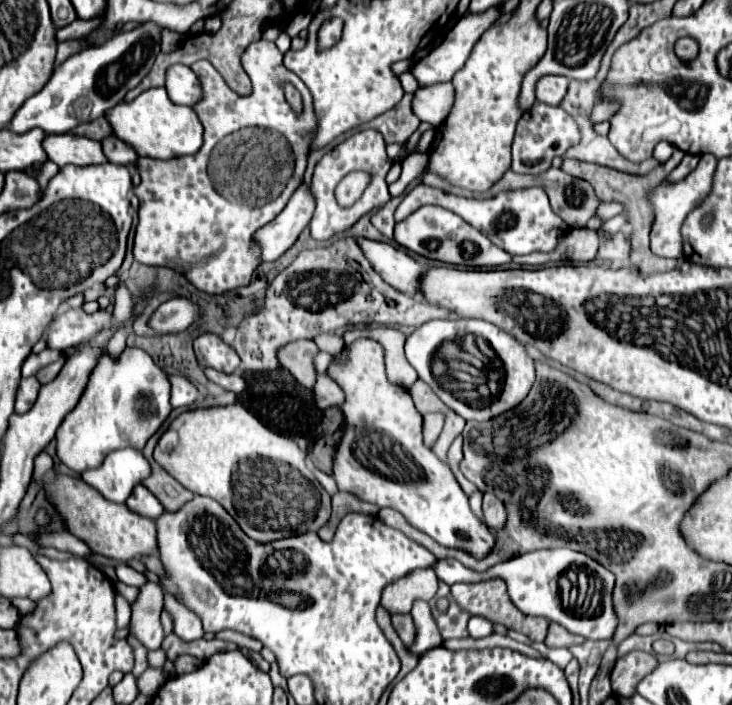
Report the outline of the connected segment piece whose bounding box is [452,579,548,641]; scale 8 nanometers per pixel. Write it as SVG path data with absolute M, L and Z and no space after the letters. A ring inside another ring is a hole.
M492 579L492 581L482 581L482 583L456 583L452 585L452 595L456 599L456 603L468 611L470 615L480 615L492 623L500 623L508 629L520 631L524 635L528 635L532 641L544 641L546 633L548 633L548 621L544 617L530 617L524 615L522 611L518 611L506 591L506 585L502 583L502 579Z

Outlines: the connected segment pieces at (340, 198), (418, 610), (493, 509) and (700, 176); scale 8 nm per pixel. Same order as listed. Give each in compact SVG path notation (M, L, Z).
M364 173L346 175L344 181L336 187L336 201L342 207L350 207L361 197L366 185L368 185L368 179Z
M414 601L414 607L412 607L412 617L414 617L414 623L416 623L416 641L414 645L409 647L411 653L415 655L422 655L426 651L440 647L442 645L442 635L432 619L432 613L430 613L430 607L426 601Z
M484 493L482 511L484 511L484 519L486 519L486 523L490 527L502 527L502 523L506 521L504 503L496 495L492 495L492 493Z
M700 155L698 167L690 175L686 175L682 181L676 181L676 183L662 181L654 191L648 193L652 213L654 213L654 221L652 221L652 229L650 229L650 247L652 247L654 255L658 255L658 257L682 257L680 227L682 227L686 215L694 207L698 207L698 203L702 203L702 199L710 193L714 167L716 167L714 155Z

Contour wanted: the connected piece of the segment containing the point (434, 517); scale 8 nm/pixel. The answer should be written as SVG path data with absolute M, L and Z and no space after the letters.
M356 339L342 353L334 355L332 363L326 369L326 375L330 375L330 379L334 379L346 395L340 405L340 411L344 415L344 429L342 439L336 447L332 471L338 489L356 495L360 501L396 509L412 527L420 529L446 547L472 551L474 557L486 557L490 553L490 545L494 547L494 537L488 527L470 511L468 497L454 479L450 467L442 463L434 451L426 449L422 441L422 415L414 407L410 393L404 387L388 381L382 345L374 339Z

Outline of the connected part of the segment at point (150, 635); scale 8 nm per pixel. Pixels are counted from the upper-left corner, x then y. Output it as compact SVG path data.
M144 583L138 587L138 597L132 603L130 635L134 635L146 649L158 649L164 639L160 615L164 609L164 593L156 583Z

